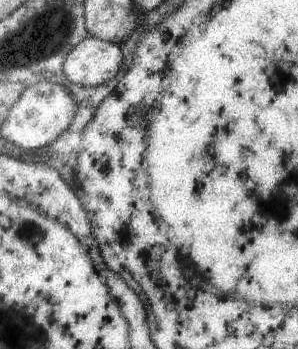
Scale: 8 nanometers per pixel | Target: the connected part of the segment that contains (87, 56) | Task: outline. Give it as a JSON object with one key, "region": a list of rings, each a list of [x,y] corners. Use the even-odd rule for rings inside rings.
{"region":[[[86,37],[65,56],[61,76],[67,83],[94,88],[113,77],[120,65],[118,45]]]}

